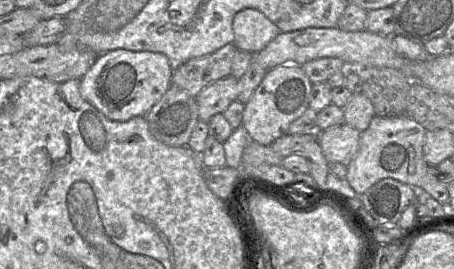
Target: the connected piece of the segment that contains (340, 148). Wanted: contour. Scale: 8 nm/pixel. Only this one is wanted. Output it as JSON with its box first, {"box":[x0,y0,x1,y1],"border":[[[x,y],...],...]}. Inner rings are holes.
{"box":[318,123,360,166],"border":[[[346,123],[322,131],[318,143],[327,163],[348,166],[358,152],[360,135]]]}

